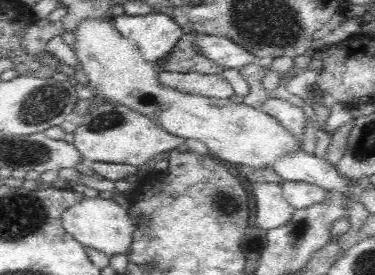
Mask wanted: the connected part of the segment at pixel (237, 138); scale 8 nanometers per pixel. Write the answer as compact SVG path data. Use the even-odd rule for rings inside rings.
M88 18L78 22L75 34L75 46L72 48L77 60L90 81L90 86L96 90L99 97L107 102L115 102L127 107L140 115L157 122L159 127L181 140L198 139L210 151L210 155L224 164L236 164L249 167L267 167L283 157L285 153L297 149L295 136L283 128L277 118L265 114L262 110L253 109L245 104L233 103L227 99L201 97L177 91L160 82L157 67L149 63L139 51L139 47L131 39L123 36L115 28L115 23L109 18Z

